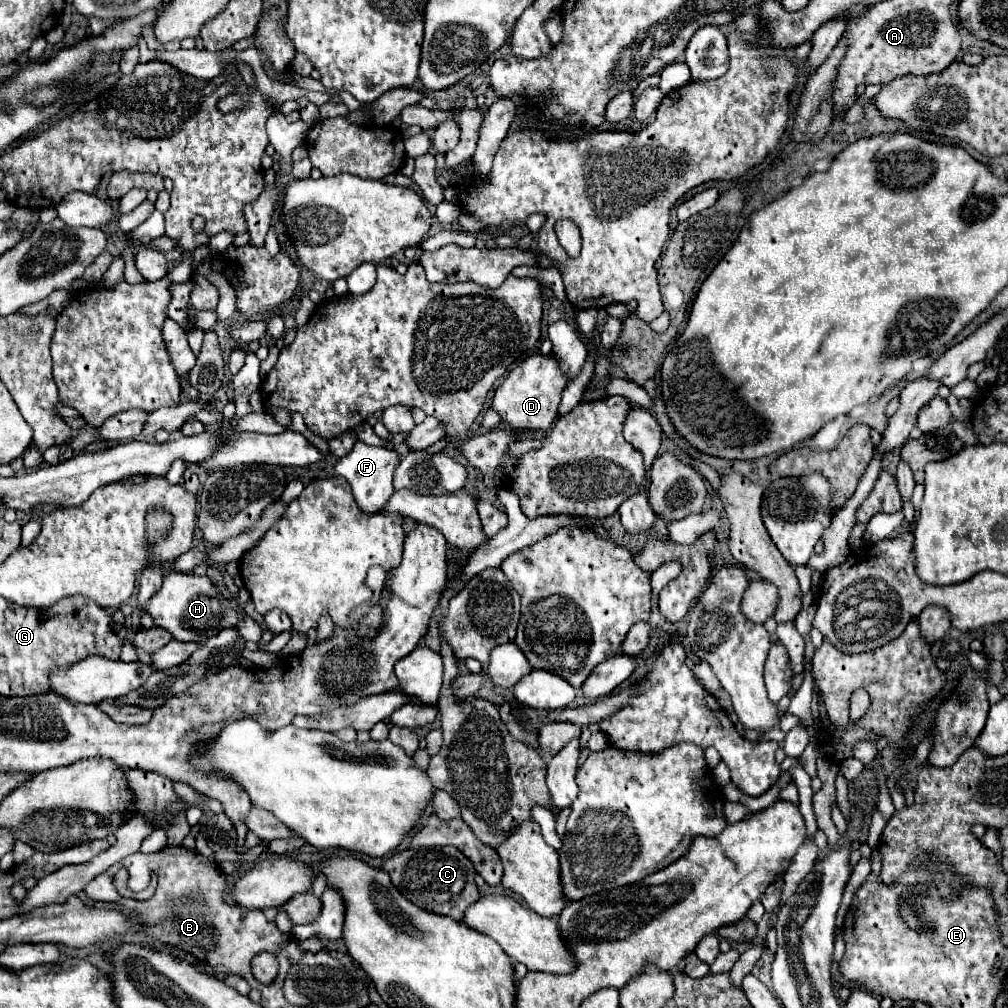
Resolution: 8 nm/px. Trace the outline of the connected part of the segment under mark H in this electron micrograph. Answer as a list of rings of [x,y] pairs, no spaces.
[[[167,573],[163,587],[145,603],[145,611],[153,617],[155,625],[169,631],[177,641],[205,643],[209,637],[217,635],[223,627],[237,627],[237,609],[213,587],[205,575],[189,573]]]

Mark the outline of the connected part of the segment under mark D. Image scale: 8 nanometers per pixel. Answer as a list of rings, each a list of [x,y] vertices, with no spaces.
[[[529,355],[521,365],[517,365],[503,385],[495,391],[493,397],[493,411],[501,415],[505,423],[509,423],[513,429],[549,429],[553,421],[557,419],[557,409],[561,403],[561,393],[567,387],[569,379],[559,367],[557,357],[551,355]]]

